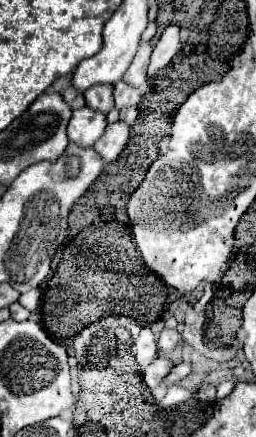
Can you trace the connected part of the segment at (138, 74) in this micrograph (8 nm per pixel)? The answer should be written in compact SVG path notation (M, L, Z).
M142 43L142 45L138 47L138 53L136 53L132 65L130 65L128 71L124 73L126 83L130 83L130 85L134 85L134 87L144 85L144 81L146 81L146 77L148 77L148 75L146 75L146 69L148 69L150 53L152 53L152 45L150 45L150 43Z

